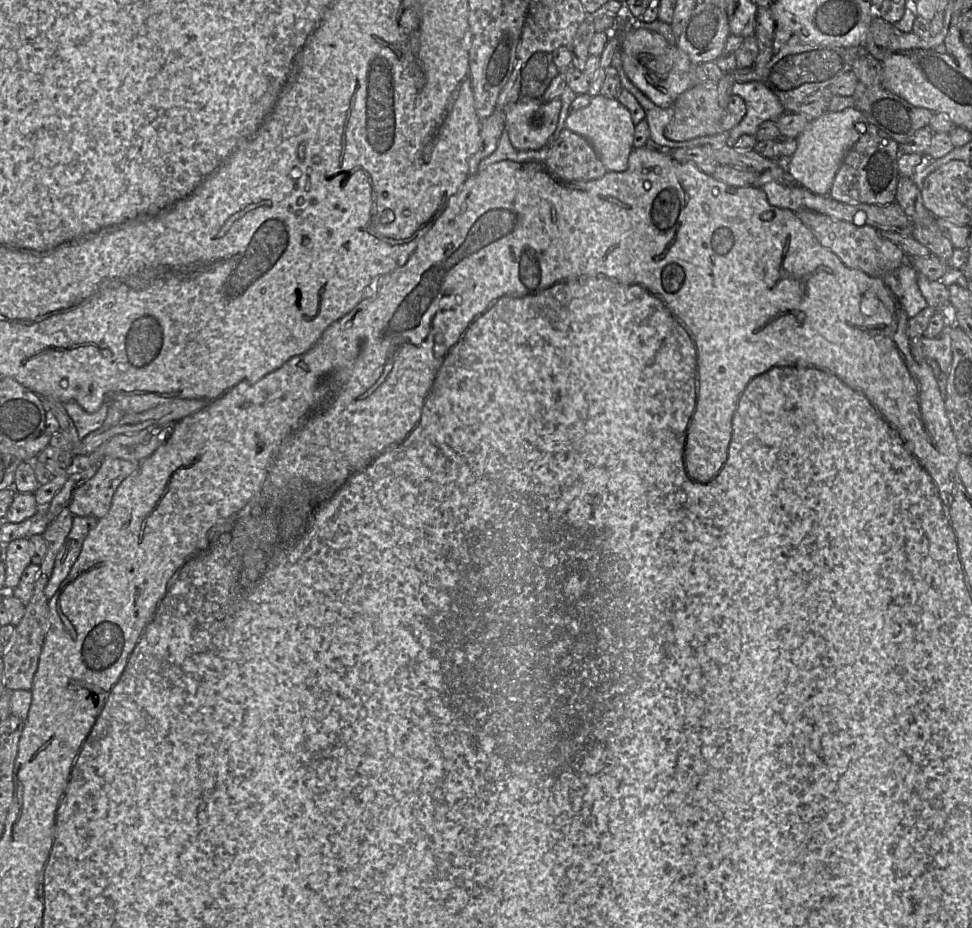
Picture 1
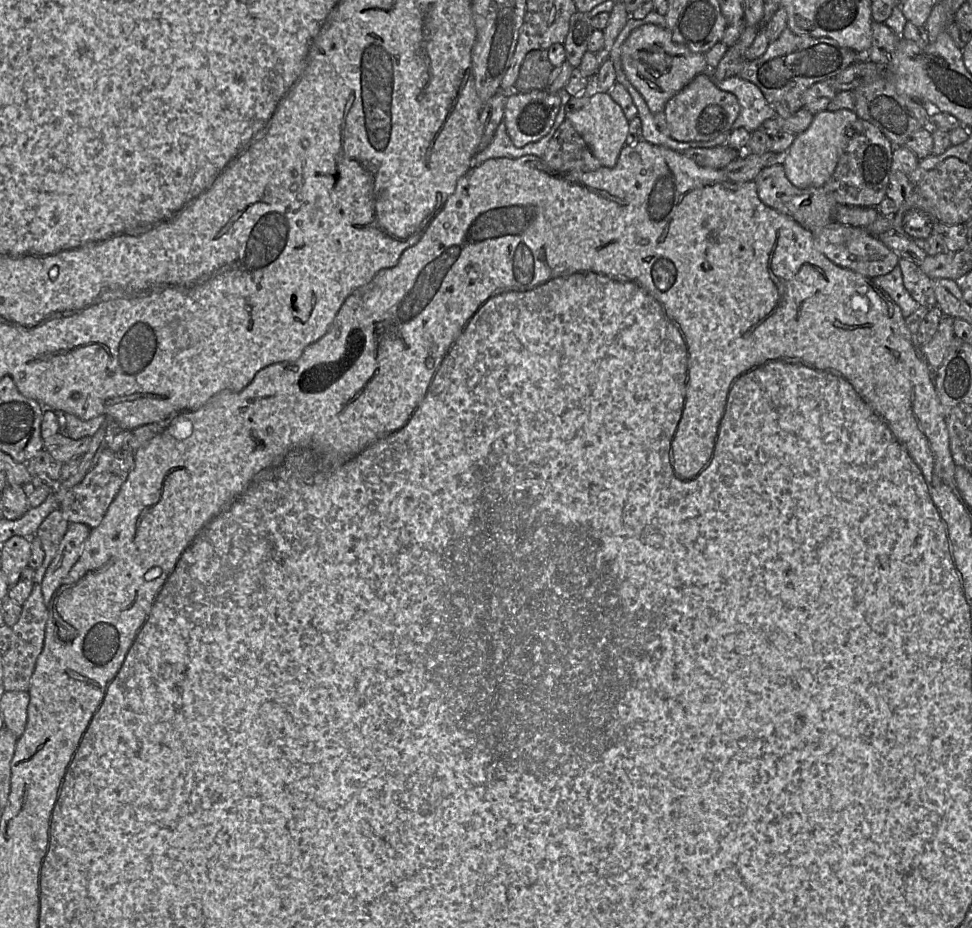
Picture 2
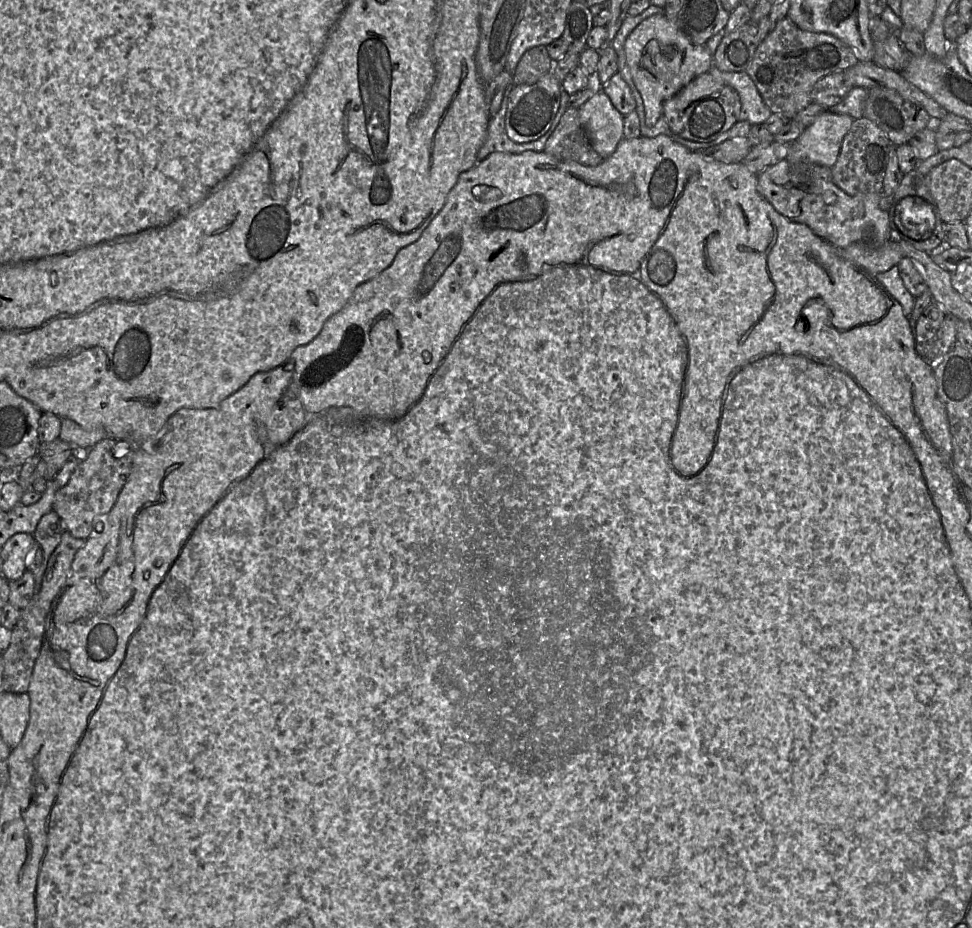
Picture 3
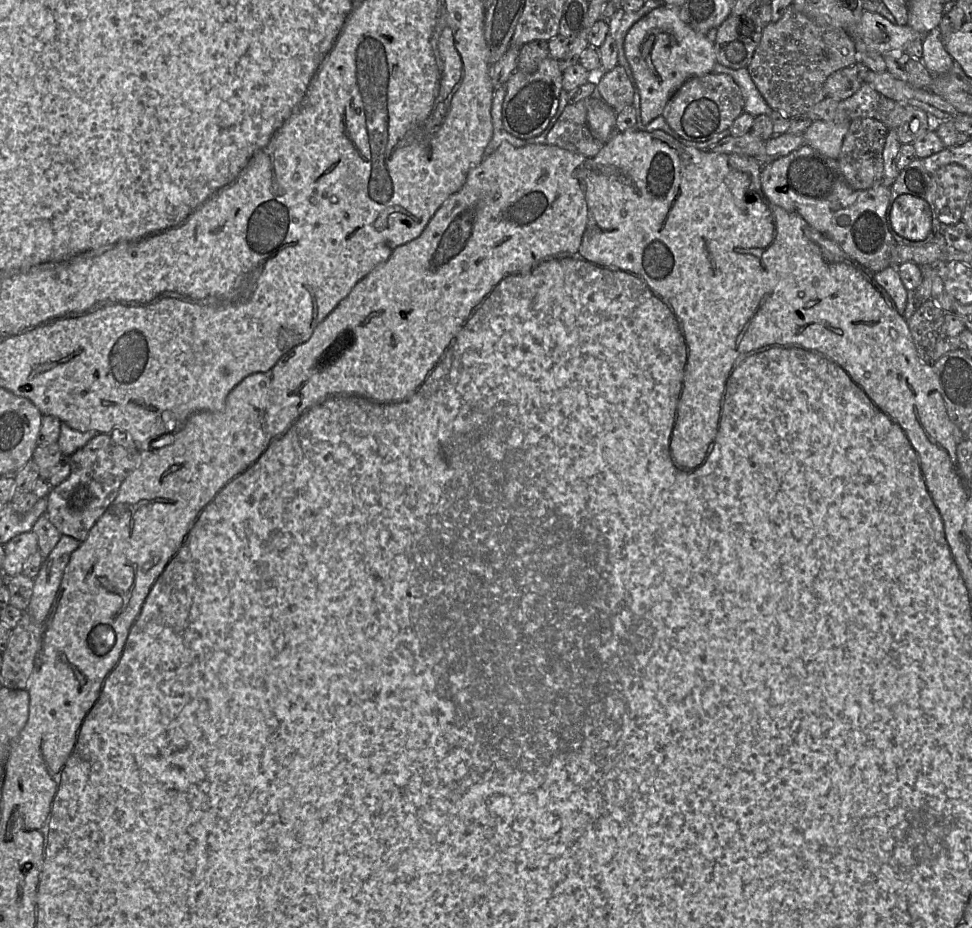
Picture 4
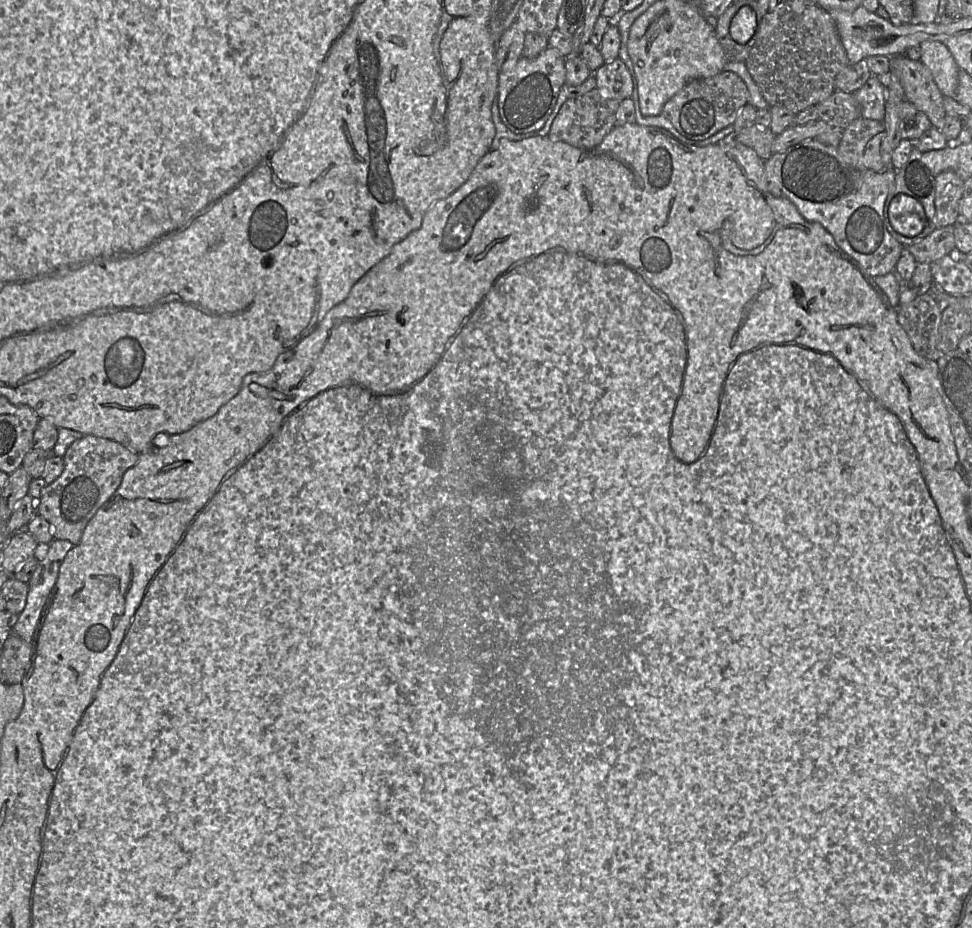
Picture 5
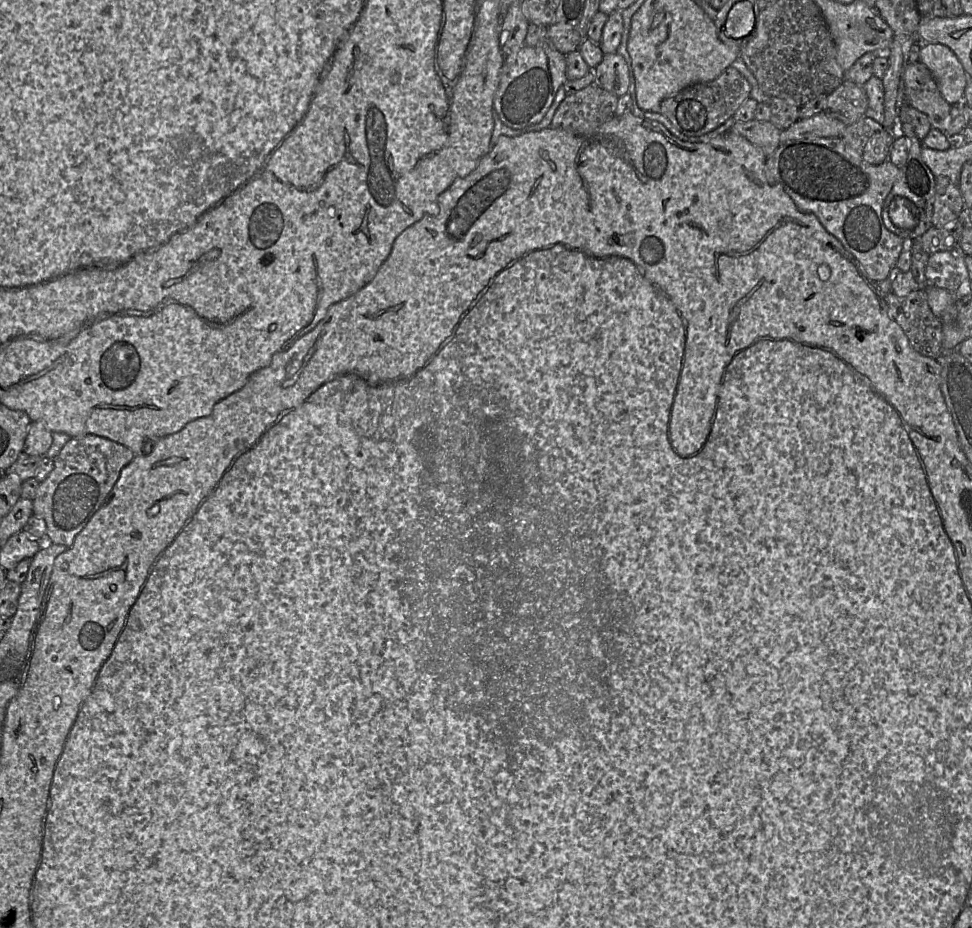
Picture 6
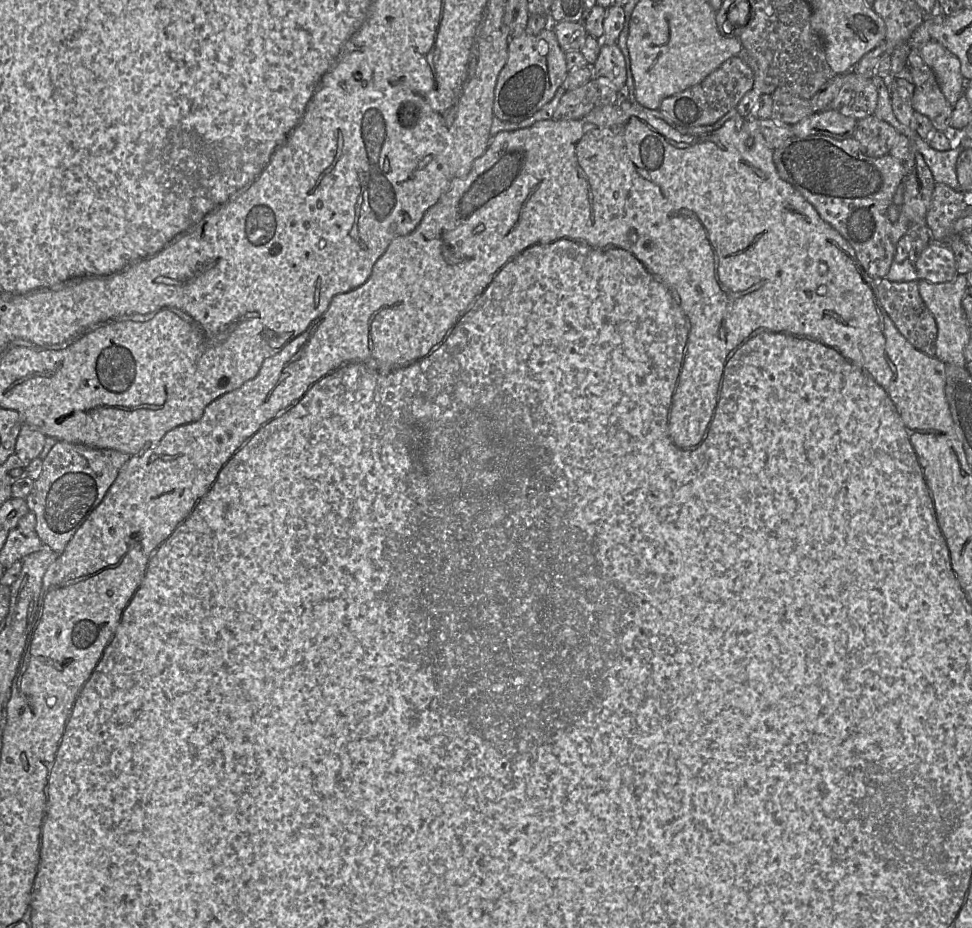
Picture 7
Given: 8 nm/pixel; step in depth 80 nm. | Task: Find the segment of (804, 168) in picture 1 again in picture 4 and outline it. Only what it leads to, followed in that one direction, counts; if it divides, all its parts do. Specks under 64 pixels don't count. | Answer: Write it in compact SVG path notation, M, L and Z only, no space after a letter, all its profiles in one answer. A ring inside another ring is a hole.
M851 120L835 123L830 121L813 121L803 133L804 144L820 154L837 159L843 139L850 127Z

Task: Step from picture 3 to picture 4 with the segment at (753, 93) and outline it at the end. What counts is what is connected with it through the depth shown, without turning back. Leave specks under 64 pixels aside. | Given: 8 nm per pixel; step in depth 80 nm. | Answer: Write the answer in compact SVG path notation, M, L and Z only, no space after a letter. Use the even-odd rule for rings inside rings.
M716 63L713 67L712 73L727 74L733 78L740 87L744 98L744 112L747 112L754 117L761 114L767 114L770 116L773 109L760 94L755 83L751 79L747 68L735 70Z

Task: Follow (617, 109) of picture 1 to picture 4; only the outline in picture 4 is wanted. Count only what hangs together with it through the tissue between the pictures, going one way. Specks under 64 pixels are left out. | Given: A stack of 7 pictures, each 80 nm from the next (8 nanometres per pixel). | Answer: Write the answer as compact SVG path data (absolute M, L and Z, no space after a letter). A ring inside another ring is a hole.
M591 96L588 100L588 127L597 140L605 143L616 131L617 112L598 96Z

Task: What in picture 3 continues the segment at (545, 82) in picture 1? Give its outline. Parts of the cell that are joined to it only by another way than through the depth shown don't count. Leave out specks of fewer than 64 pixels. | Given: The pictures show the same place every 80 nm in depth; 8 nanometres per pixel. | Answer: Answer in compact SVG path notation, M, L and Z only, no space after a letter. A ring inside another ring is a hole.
M545 45L528 49L517 64L513 74L513 85L536 83L553 70L554 63Z

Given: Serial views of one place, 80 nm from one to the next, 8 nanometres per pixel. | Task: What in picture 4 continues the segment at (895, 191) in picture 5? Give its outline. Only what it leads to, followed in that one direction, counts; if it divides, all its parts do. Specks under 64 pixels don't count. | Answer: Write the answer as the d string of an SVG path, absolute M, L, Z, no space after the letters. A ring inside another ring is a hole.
M916 158L900 171L891 186L890 211L892 203L898 196L908 194L925 200L930 206L932 216L935 217L935 184L932 175L927 172L922 160Z

